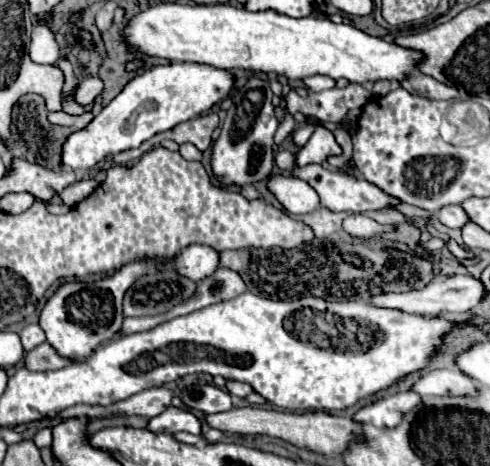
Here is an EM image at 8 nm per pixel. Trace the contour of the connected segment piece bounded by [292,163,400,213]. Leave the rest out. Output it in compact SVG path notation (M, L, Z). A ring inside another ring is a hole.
M306 165L300 169L292 171L294 177L300 177L304 181L308 181L318 193L320 193L320 201L322 207L330 209L330 211L354 211L354 213L364 213L364 211L386 211L386 209L394 209L400 199L392 197L388 193L384 193L380 187L376 187L374 183L366 181L366 179L356 179L348 173L340 173L334 169L324 169L322 165Z

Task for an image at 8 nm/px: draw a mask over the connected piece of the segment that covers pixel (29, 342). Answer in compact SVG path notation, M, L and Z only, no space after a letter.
M26 325L26 327L22 329L20 337L22 337L22 345L24 345L26 351L30 351L30 349L34 349L36 345L40 345L40 343L46 341L46 335L44 335L44 331L40 329L40 325Z

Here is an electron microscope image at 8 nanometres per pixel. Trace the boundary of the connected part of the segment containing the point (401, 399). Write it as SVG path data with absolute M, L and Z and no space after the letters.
M414 391L394 393L386 399L380 399L372 405L362 407L354 415L354 419L364 425L374 425L374 427L396 427L402 421L402 417L420 403L422 403L422 399Z

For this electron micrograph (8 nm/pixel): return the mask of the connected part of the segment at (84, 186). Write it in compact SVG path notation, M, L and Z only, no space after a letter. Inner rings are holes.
M82 179L82 181L76 181L72 185L68 185L64 191L62 191L62 199L68 207L74 207L76 203L80 203L84 197L88 197L94 189L98 187L98 183L94 179Z

